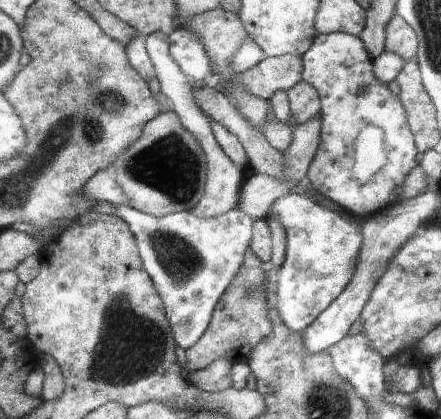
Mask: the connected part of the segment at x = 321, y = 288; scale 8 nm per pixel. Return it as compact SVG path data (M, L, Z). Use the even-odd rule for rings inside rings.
M289 193L279 198L272 209L280 217L286 227L286 256L282 266L275 272L276 306L283 323L295 331L302 333L308 325L313 323L317 316L331 305L334 299L345 289L353 271L357 267L359 249L361 249L361 233L355 221L343 219L345 215L337 213L331 208L319 205L312 197L300 193Z

